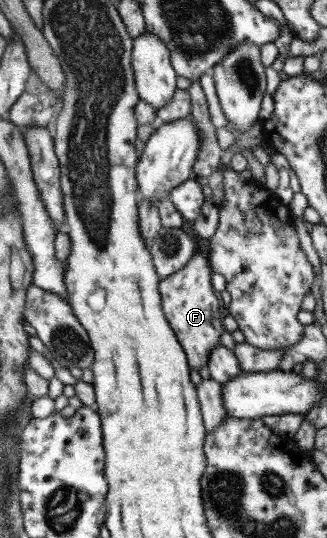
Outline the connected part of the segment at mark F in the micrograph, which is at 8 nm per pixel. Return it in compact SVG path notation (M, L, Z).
M196 252L181 271L162 279L159 286L167 319L187 353L191 369L197 371L208 366L210 355L220 346L220 337L226 332L222 324L222 300L216 296L212 286L213 268L210 268L210 263L204 254Z

